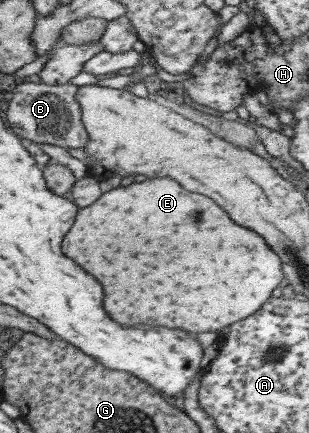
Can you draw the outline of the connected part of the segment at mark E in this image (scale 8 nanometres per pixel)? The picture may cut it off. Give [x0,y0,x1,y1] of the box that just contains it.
[63,179,281,333]

